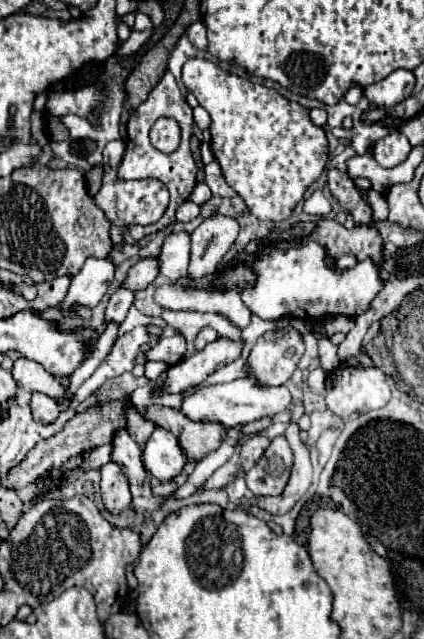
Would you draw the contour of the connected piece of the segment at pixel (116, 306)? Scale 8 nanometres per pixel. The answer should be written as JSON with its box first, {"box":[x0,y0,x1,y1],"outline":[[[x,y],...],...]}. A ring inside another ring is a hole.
{"box":[106,286,134,322],"outline":[[[120,286],[112,292],[110,296],[110,302],[108,302],[108,308],[106,308],[106,320],[114,320],[114,322],[122,322],[126,318],[126,312],[128,308],[132,306],[134,302],[134,292]]]}

